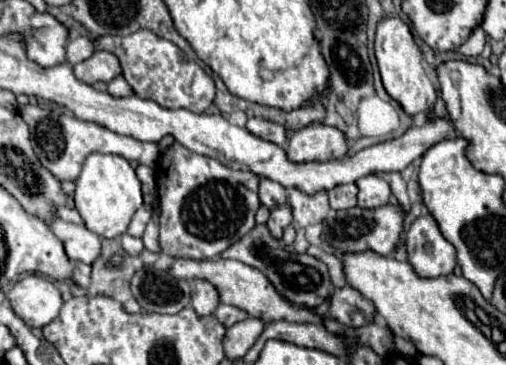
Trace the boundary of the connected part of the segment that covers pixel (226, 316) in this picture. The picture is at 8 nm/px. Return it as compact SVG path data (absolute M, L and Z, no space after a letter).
M219 304L217 310L215 310L215 318L217 318L225 328L229 328L231 324L235 324L235 322L239 322L239 320L245 320L245 318L247 318L247 312L243 312L241 308L235 308L235 306Z

